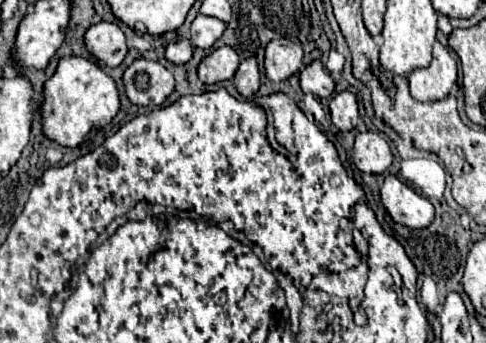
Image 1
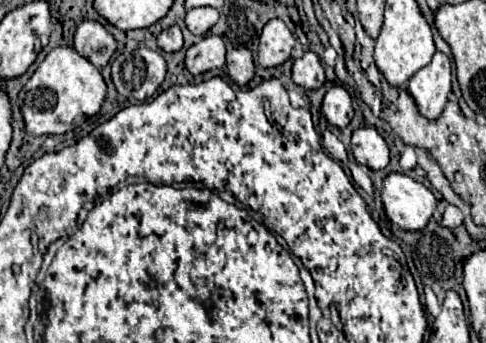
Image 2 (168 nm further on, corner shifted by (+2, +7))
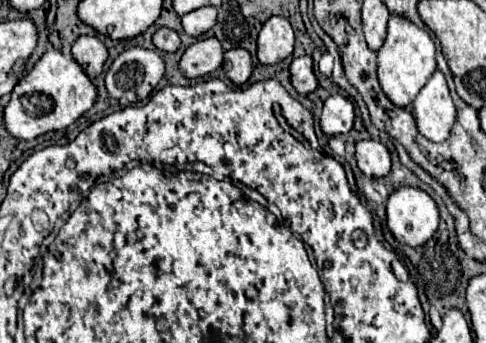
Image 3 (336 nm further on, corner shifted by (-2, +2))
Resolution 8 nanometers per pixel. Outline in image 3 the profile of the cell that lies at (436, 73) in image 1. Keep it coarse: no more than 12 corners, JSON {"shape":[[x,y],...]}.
{"shape":[[438,69],[414,99],[420,135],[440,143],[456,121]]}

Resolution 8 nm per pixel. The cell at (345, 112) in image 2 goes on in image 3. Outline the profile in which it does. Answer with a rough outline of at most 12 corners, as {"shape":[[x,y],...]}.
{"shape":[[344,95],[324,101],[324,135],[348,133],[354,107]]}

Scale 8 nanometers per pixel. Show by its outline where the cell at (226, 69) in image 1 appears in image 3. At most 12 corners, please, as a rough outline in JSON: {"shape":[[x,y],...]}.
{"shape":[[216,37],[198,39],[178,65],[196,79],[222,65],[224,49]]}

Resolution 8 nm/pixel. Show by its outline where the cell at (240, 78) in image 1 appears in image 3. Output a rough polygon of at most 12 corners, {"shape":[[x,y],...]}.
{"shape":[[246,49],[224,53],[222,69],[234,85],[248,81],[252,59]]}

